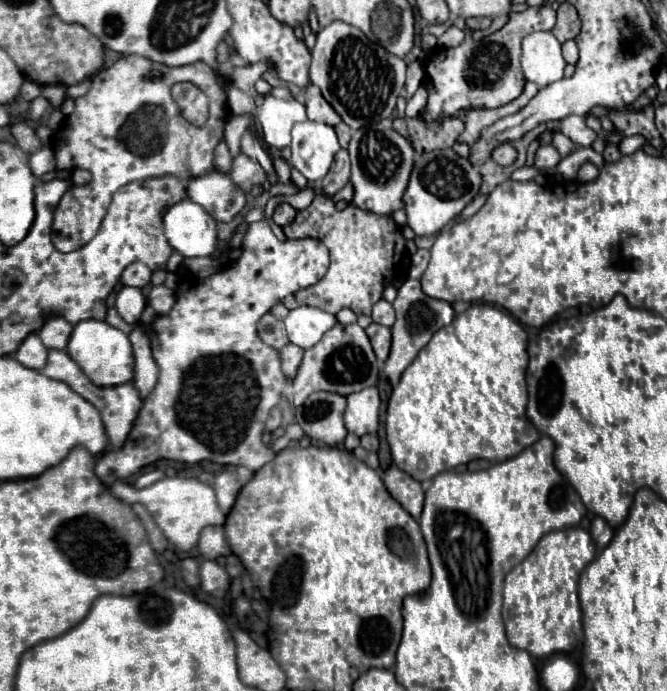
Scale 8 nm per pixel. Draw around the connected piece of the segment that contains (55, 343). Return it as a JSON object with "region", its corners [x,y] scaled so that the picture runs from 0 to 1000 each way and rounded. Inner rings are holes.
{"region":[[[84,457],[84,460],[69,463],[66,475],[57,483],[60,483],[63,498],[72,507],[99,507],[102,486],[108,483],[108,469],[102,463],[96,463],[93,457]]]}

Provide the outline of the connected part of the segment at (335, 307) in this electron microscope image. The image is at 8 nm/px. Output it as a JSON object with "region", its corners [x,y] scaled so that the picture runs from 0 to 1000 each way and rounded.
{"region":[[[474,281],[468,295],[459,304],[444,310],[444,318],[426,330],[432,344],[474,344],[483,347],[495,362],[495,388],[489,399],[444,425],[432,427],[424,438],[433,449],[447,443],[471,443],[495,454],[507,454],[513,446],[525,446],[531,454],[555,454],[558,443],[573,431],[576,417],[591,405],[591,394],[604,389],[600,384],[606,363],[591,359],[609,359],[609,347],[601,340],[588,313],[567,313],[558,307],[546,307],[528,295],[522,295],[513,307],[501,301],[501,292]]]}

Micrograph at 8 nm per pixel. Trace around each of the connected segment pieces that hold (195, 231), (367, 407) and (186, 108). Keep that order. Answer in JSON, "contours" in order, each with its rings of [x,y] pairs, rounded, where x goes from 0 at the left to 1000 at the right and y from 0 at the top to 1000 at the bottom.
{"contours":[[[[282,287],[249,307],[246,336],[255,356],[276,373],[318,370],[327,359],[324,318]]],[[[564,559],[525,570],[516,596],[522,625],[534,631],[561,628],[567,622],[567,590],[570,590],[570,573]]],[[[267,119],[258,124],[258,142],[264,145],[273,168],[294,182],[303,182],[312,171],[312,142],[288,119]]]]}

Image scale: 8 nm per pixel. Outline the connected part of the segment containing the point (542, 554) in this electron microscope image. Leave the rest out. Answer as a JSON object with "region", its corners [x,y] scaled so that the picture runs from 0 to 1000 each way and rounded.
{"region":[[[873,764],[822,770],[807,790],[756,836],[756,903],[762,929],[801,952],[858,944],[876,923],[873,883],[867,871],[867,834],[894,805],[885,773]]]}

